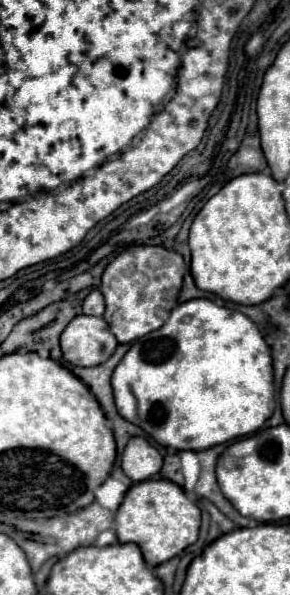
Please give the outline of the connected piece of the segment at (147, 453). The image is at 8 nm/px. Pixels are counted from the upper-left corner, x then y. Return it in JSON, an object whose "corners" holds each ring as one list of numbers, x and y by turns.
{"corners":[[131,437,121,459,121,469,123,473,137,481,151,479,157,475,163,467,163,457,161,453,145,439,145,437]]}

